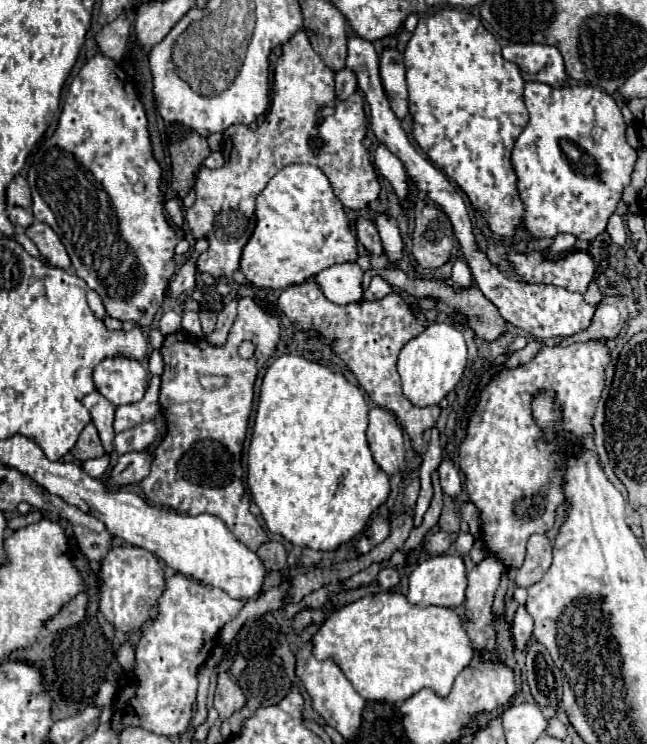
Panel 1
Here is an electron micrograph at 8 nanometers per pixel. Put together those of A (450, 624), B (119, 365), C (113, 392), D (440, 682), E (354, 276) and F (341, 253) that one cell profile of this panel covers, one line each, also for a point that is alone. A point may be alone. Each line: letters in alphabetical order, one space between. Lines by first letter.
A D
B C
E
F

